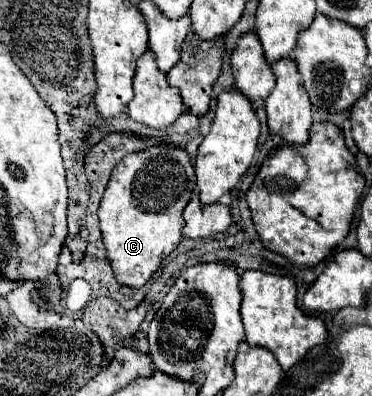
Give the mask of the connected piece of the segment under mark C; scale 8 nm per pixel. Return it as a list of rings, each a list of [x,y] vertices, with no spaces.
[[[175,143],[127,155],[127,159],[115,167],[97,215],[107,259],[119,283],[133,289],[143,287],[159,269],[161,261],[179,245],[183,209],[191,199],[193,187],[195,171],[187,153]]]

